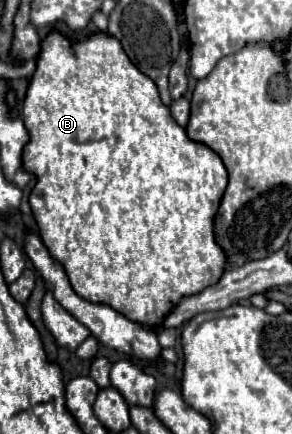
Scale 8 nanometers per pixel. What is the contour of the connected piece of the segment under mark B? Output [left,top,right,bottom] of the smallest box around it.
[23,31,227,329]

